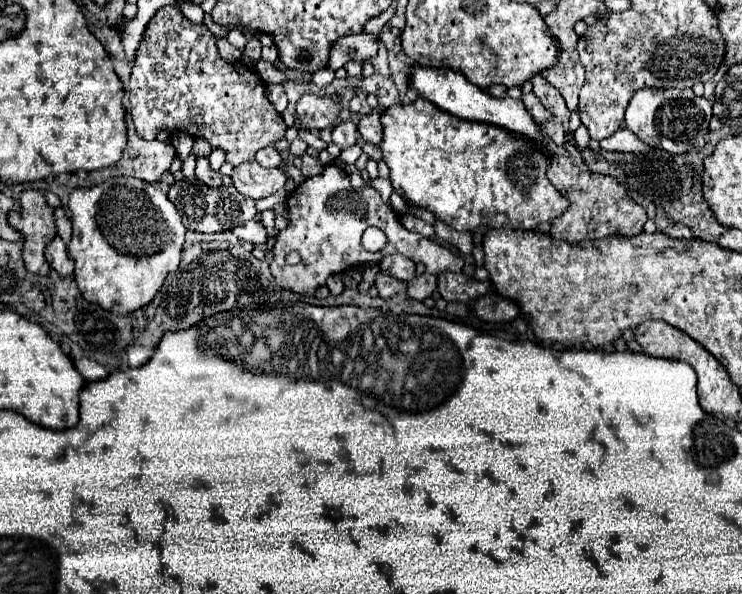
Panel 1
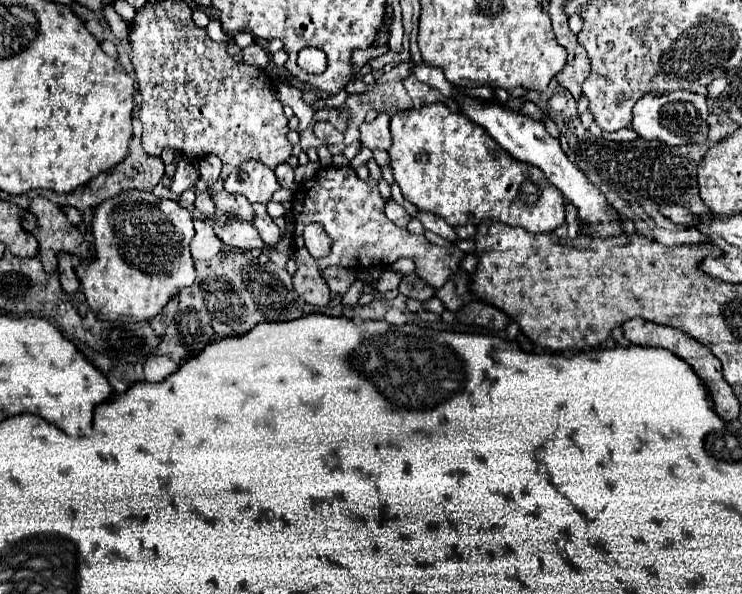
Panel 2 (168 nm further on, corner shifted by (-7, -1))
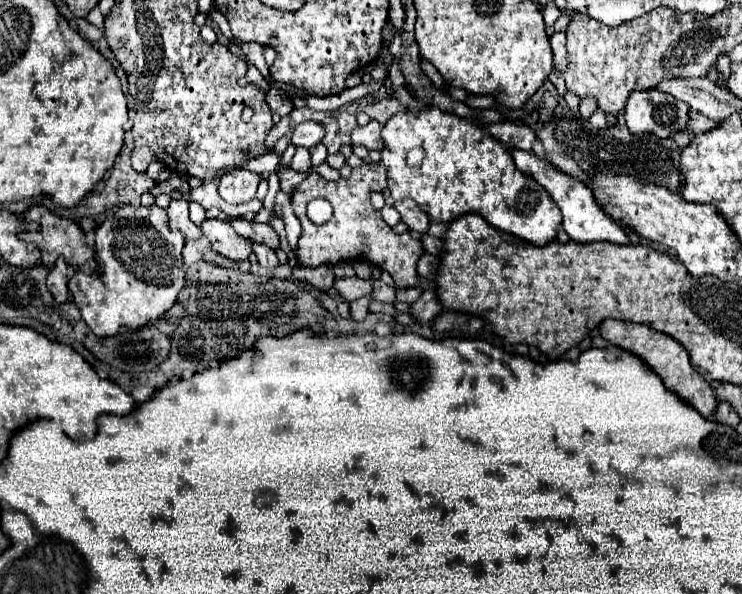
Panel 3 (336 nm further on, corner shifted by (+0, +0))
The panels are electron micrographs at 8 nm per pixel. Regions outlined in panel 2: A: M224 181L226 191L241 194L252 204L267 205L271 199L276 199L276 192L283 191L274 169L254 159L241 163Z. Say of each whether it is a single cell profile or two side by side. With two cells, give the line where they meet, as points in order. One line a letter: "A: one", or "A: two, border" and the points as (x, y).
A: one

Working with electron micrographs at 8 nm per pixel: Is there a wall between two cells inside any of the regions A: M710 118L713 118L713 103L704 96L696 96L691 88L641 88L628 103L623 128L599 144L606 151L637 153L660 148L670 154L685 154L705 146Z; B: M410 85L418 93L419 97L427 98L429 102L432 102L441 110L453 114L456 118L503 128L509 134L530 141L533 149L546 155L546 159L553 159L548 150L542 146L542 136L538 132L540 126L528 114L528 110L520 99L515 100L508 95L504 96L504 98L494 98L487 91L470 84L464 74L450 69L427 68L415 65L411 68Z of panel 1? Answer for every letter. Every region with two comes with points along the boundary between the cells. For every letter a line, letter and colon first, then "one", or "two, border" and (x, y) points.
A: two, border (624, 126), (633, 131), (650, 147)
B: one

